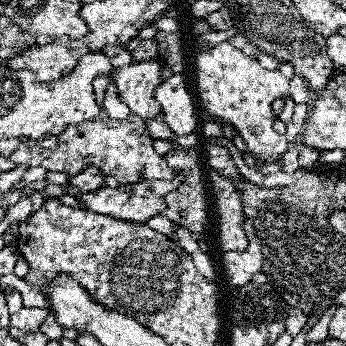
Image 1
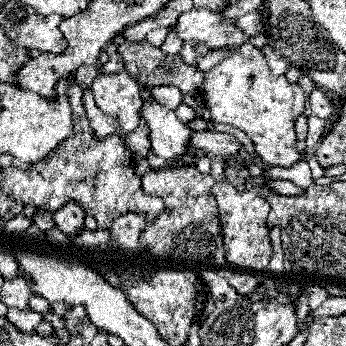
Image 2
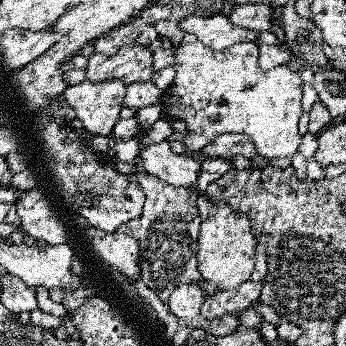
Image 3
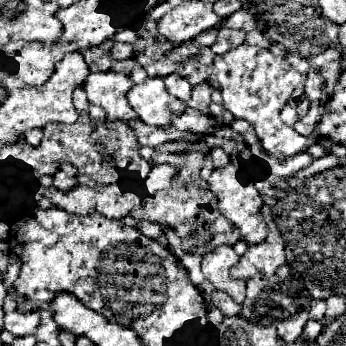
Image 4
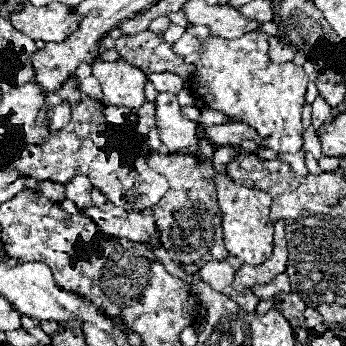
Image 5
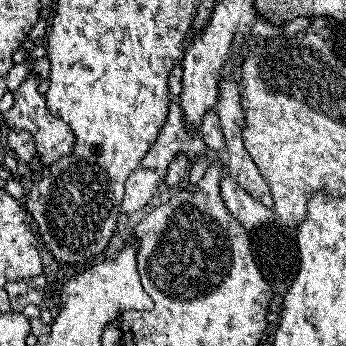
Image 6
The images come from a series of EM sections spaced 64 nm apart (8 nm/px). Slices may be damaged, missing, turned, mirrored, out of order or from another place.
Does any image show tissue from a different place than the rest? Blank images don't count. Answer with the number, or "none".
6

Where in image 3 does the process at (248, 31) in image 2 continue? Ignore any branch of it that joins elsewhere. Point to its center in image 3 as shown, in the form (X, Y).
(256, 17)

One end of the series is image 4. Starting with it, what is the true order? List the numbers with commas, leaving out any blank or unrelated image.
4, 1, 2, 5, 3

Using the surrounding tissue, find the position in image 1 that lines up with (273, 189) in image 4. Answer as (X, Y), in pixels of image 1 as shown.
(252, 192)

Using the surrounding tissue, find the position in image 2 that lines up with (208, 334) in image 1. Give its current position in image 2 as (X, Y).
(188, 323)

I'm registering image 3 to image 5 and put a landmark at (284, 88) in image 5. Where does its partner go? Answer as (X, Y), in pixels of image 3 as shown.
(276, 94)

